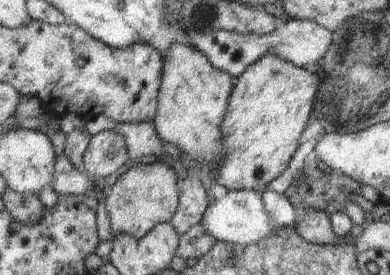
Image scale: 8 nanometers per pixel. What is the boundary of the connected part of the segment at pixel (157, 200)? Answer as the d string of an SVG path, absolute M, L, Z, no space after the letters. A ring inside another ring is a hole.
M160 160L128 169L106 193L105 208L110 220L111 235L129 234L135 240L141 240L157 224L170 223L178 210L179 185L178 176L171 166Z

